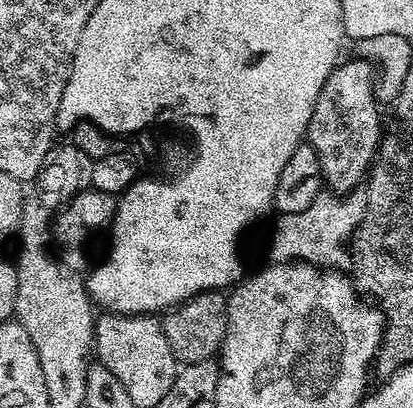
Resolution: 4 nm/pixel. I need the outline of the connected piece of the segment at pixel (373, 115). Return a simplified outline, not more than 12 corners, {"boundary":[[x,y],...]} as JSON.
{"boundary":[[342,61],[315,100],[307,142],[349,192],[381,144],[373,67]]}

